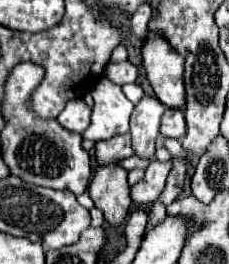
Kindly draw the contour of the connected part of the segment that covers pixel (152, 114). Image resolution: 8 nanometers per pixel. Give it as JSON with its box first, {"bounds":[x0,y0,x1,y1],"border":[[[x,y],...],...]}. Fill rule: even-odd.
{"bounds":[132,95,164,159],"border":[[[148,95],[142,97],[142,101],[134,107],[132,113],[132,147],[134,155],[142,159],[154,159],[156,151],[156,137],[158,137],[158,127],[160,127],[160,117],[164,113],[164,105],[158,103],[158,99],[152,99]]]}

